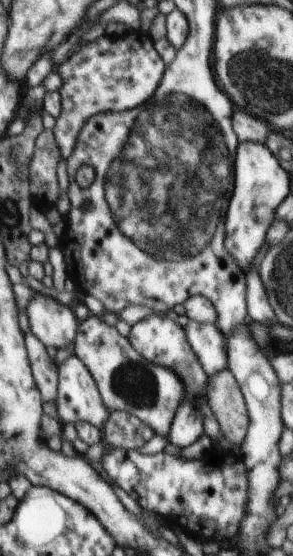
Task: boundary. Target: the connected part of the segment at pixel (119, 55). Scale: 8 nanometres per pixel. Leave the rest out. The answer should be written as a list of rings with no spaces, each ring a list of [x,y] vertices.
[[[140,29],[129,30],[120,36],[99,34],[57,67],[63,81],[58,90],[62,96],[62,111],[53,131],[63,159],[71,156],[81,127],[93,115],[129,110],[154,96],[166,69],[153,44],[151,36]]]

